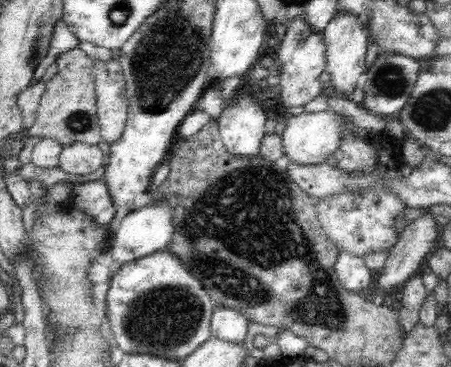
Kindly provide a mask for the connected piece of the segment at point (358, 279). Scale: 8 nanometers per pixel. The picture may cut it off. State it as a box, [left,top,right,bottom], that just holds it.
[334,252,372,293]

